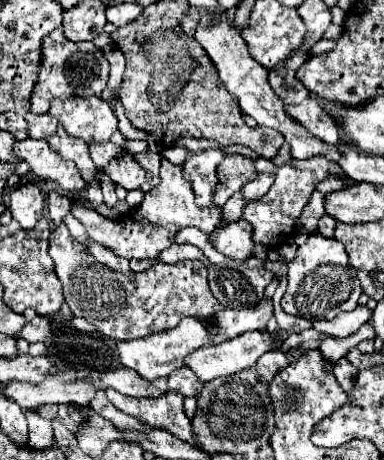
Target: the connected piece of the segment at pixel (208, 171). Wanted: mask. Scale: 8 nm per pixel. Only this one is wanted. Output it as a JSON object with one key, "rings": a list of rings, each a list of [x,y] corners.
{"rings":[[[210,149],[200,155],[190,155],[188,159],[184,159],[184,163],[182,163],[184,177],[194,187],[196,205],[200,205],[200,207],[212,205],[212,193],[214,193],[214,187],[218,185],[216,167],[224,157],[226,157],[226,153],[222,149]]]}

